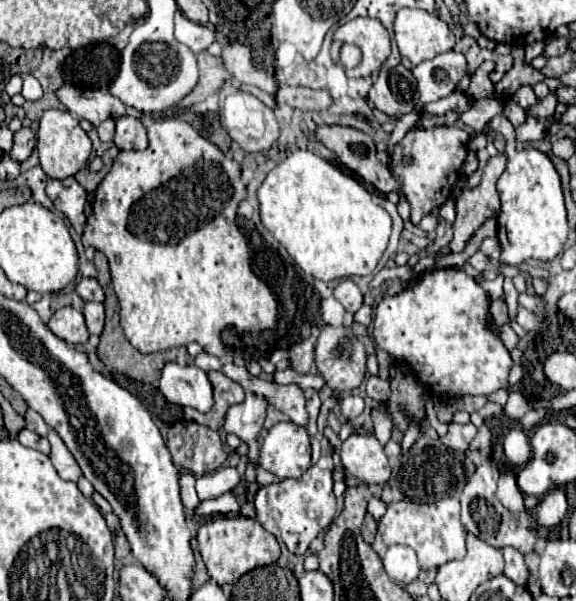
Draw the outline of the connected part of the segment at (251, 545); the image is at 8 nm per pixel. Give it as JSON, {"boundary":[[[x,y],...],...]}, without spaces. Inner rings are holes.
{"boundary":[[[221,515],[201,523],[197,529],[197,549],[203,557],[209,577],[215,579],[219,585],[235,583],[247,571],[269,565],[279,559],[277,539],[269,531],[265,531],[257,519],[249,519],[243,515],[237,517]]]}

